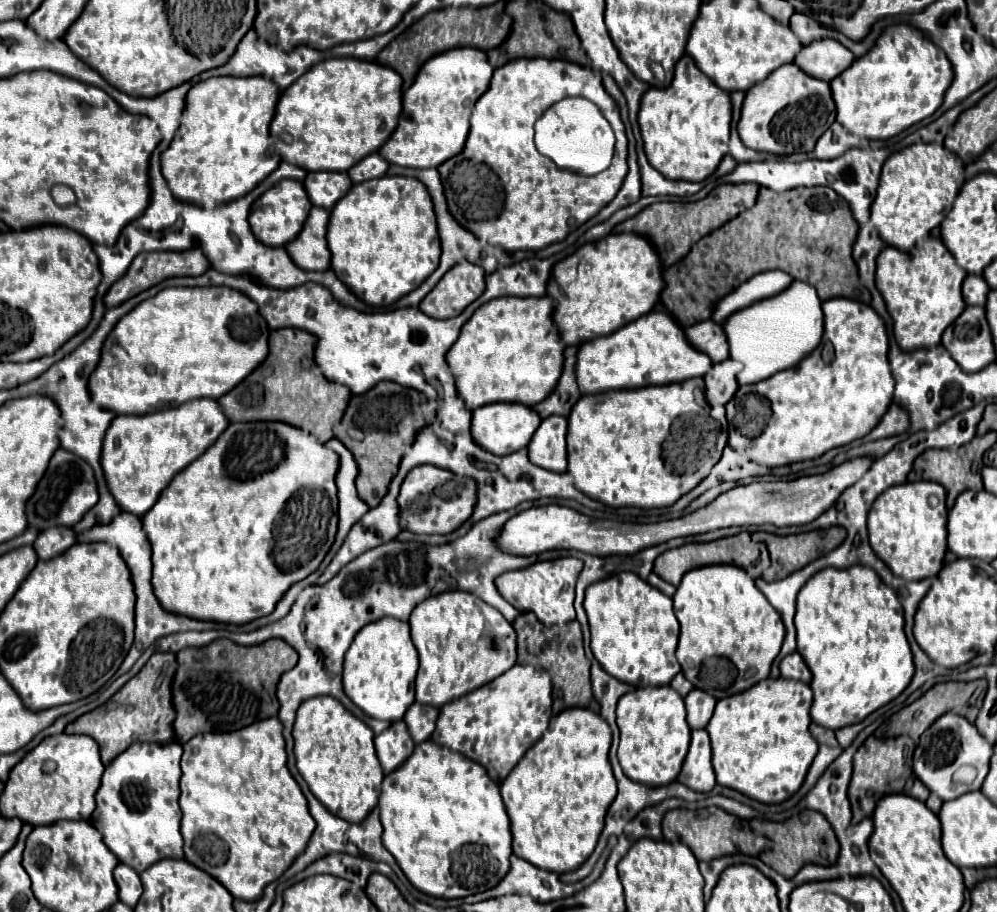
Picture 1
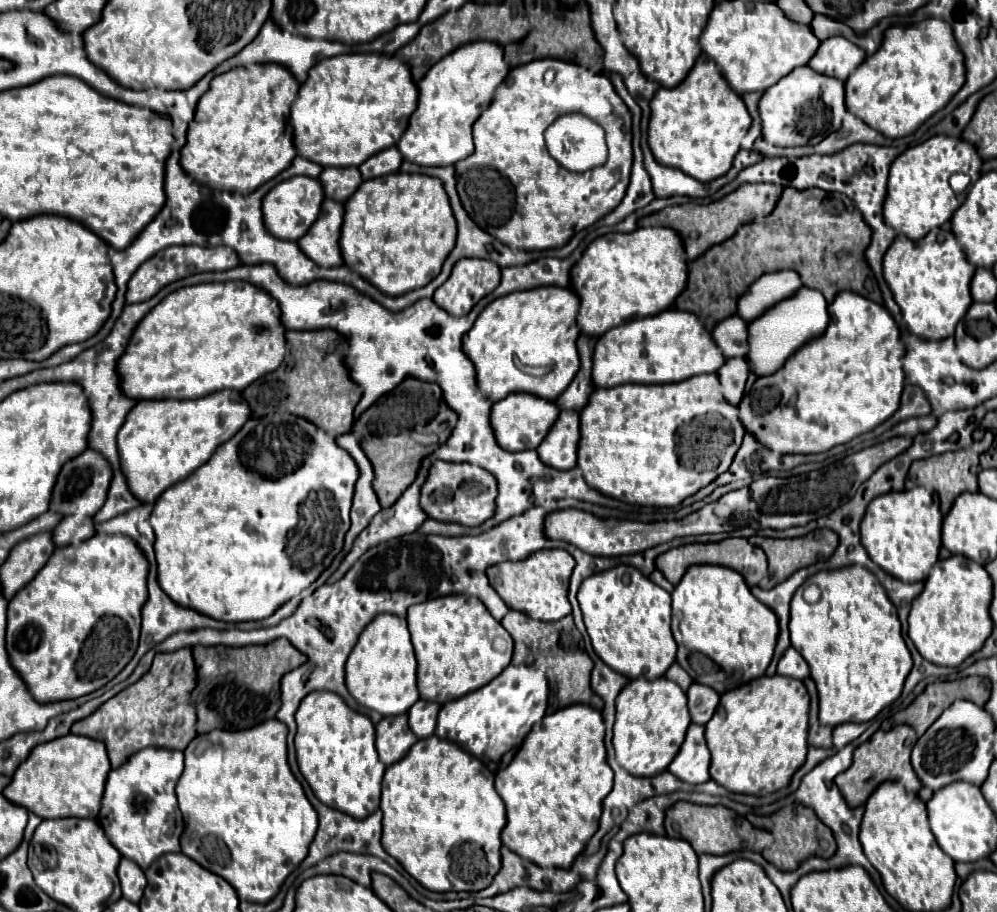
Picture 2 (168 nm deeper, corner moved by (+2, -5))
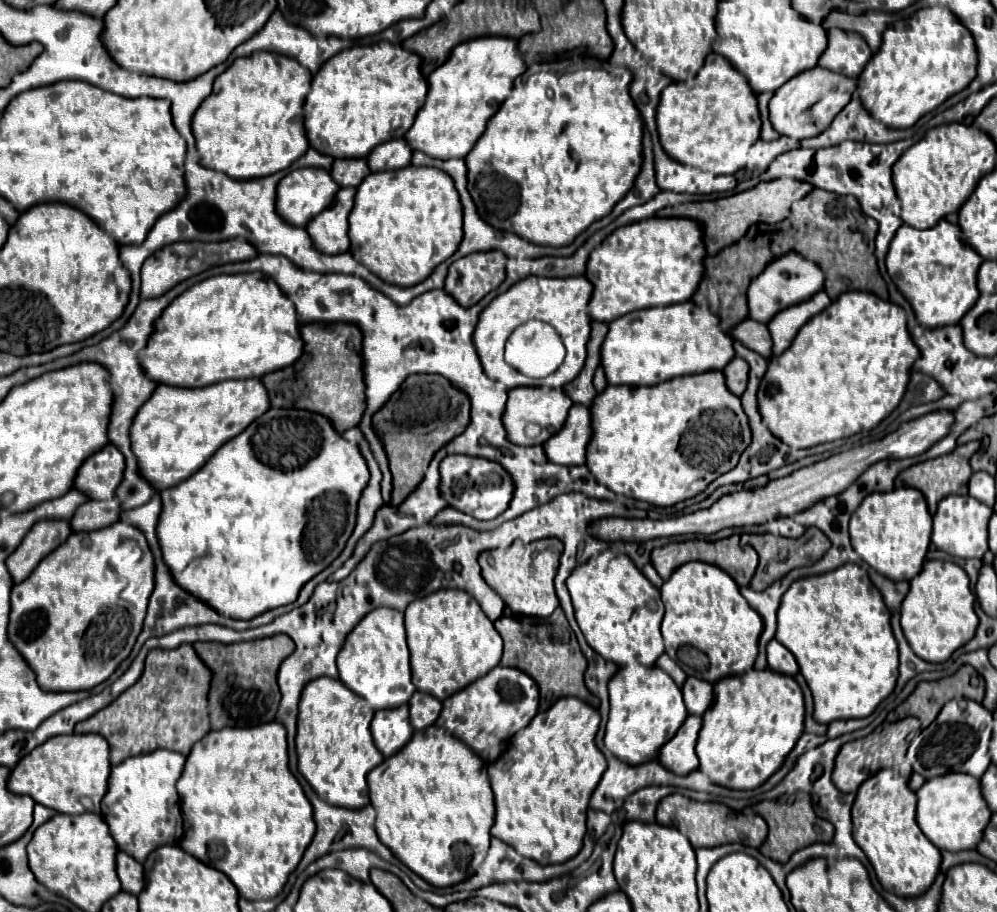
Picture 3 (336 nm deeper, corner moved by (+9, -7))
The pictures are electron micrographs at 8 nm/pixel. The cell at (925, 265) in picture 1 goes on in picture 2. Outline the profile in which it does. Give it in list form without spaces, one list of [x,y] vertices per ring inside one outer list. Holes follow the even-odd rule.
[[[935,228],[915,242],[897,236],[883,258],[883,278],[901,308],[907,332],[925,340],[945,340],[953,336],[955,324],[973,302],[969,294],[973,272],[975,268],[967,262],[953,232],[943,228]]]

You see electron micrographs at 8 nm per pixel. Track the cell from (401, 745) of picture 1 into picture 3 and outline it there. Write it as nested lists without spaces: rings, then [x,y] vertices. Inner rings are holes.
[[[408,704],[392,710],[378,710],[372,720],[372,736],[378,750],[388,758],[398,752],[414,734],[408,718]]]

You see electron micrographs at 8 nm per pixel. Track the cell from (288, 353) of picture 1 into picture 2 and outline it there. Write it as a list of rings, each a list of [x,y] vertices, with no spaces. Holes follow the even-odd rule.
[[[289,330],[285,340],[289,350],[285,362],[275,372],[255,380],[245,392],[241,392],[253,410],[251,418],[261,418],[269,412],[281,410],[305,416],[331,438],[349,432],[353,424],[353,408],[361,398],[361,388],[349,378],[349,372],[343,366],[341,336],[335,330]]]

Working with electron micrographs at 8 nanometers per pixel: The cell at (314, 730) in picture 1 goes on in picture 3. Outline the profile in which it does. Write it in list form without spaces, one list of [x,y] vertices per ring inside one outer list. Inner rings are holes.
[[[320,676],[304,686],[298,704],[298,768],[316,794],[328,804],[346,808],[364,808],[370,804],[366,776],[384,760],[370,736],[372,716],[374,710],[366,700],[352,694],[350,688],[336,678]]]

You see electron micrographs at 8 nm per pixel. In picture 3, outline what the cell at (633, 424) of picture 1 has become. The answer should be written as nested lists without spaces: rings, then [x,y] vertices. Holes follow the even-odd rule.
[[[722,370],[678,376],[656,386],[606,386],[592,404],[592,424],[594,436],[588,466],[596,480],[616,494],[634,496],[656,506],[674,506],[700,494],[718,476],[730,472],[750,444],[748,416],[740,398],[726,388]]]

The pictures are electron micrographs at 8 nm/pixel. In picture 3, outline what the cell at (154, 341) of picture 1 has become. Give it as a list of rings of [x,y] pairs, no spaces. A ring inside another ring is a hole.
[[[262,272],[218,274],[194,284],[164,310],[156,322],[156,330],[148,340],[148,346],[140,354],[140,364],[150,380],[182,388],[202,388],[234,378],[258,378],[290,366],[300,358],[300,324],[302,322],[292,298],[288,298],[280,286],[270,280],[270,276],[262,276]]]

